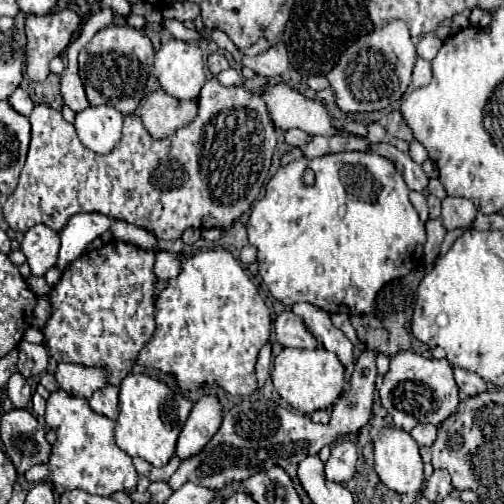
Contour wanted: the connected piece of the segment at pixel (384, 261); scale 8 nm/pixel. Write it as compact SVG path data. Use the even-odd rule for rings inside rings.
M370 151L334 153L316 159L302 157L278 169L266 187L266 195L254 203L246 225L250 245L258 251L260 275L272 297L288 307L306 301L326 313L340 313L344 309L350 315L370 313L384 283L422 265L426 231L408 193L410 189L394 163ZM306 167L316 173L314 185L302 181Z

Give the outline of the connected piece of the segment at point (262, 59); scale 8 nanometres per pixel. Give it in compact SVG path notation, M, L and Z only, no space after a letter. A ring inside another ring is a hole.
M232 43L228 45L228 51L232 51L236 63L244 65L244 67L250 67L252 71L256 71L258 75L264 75L268 79L272 77L282 77L286 71L288 71L288 51L284 47L284 43L276 43L274 47L270 47L266 53L262 55L256 55L256 57L248 57L248 55L242 55Z

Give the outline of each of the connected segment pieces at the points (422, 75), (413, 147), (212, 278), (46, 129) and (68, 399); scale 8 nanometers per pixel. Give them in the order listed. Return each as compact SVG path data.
M418 57L418 59L416 59L416 65L414 65L414 73L412 73L412 85L414 85L414 87L428 85L430 79L432 79L432 67L430 67L430 61Z
M414 139L414 141L410 143L410 157L412 157L416 163L422 165L422 163L428 159L428 151L424 149L424 145L422 145L420 141Z
M210 249L194 253L180 263L180 275L170 279L160 295L154 297L156 305L156 331L152 339L142 347L136 363L144 367L156 367L176 379L182 391L196 391L206 383L220 385L230 395L252 395L256 391L254 365L258 351L270 339L270 309L260 297L256 285L246 275L240 261L228 249Z
M216 77L204 83L198 97L198 115L190 125L182 127L168 139L152 139L138 115L126 115L122 139L108 155L98 155L84 147L74 125L64 121L62 113L48 105L36 105L28 119L32 125L28 159L16 191L8 195L2 209L10 229L22 233L38 223L60 231L76 213L102 213L114 219L124 219L148 229L158 239L170 241L180 239L188 227L230 229L232 223L256 201L268 177L276 147L276 133L264 101L242 85L224 87Z
M58 389L46 401L46 425L56 431L56 443L48 463L38 463L26 471L28 481L48 481L58 495L72 489L104 497L116 491L136 491L138 471L132 465L132 457L114 443L116 421L94 413L86 399Z

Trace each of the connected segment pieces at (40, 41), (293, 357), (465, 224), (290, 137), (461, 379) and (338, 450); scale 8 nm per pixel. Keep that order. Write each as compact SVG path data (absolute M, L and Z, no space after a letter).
M72 9L50 15L26 15L26 73L32 81L44 81L50 73L48 63L60 55L80 27L80 17Z
M324 347L316 349L282 349L274 357L272 383L284 401L288 401L296 411L310 415L318 409L330 409L344 389L344 367L332 351Z
M444 197L442 199L442 223L448 231L452 229L468 229L472 227L472 221L476 217L476 207L470 199L464 199L464 197Z
M288 129L286 131L286 143L290 143L292 147L304 147L312 137L300 129Z
M454 367L454 379L458 383L458 387L466 393L466 395L478 395L484 393L488 389L488 385L484 383L484 379L480 379L476 373L464 371L460 367Z
M342 441L332 447L332 455L326 461L326 477L336 483L346 483L356 471L356 445L352 441Z

